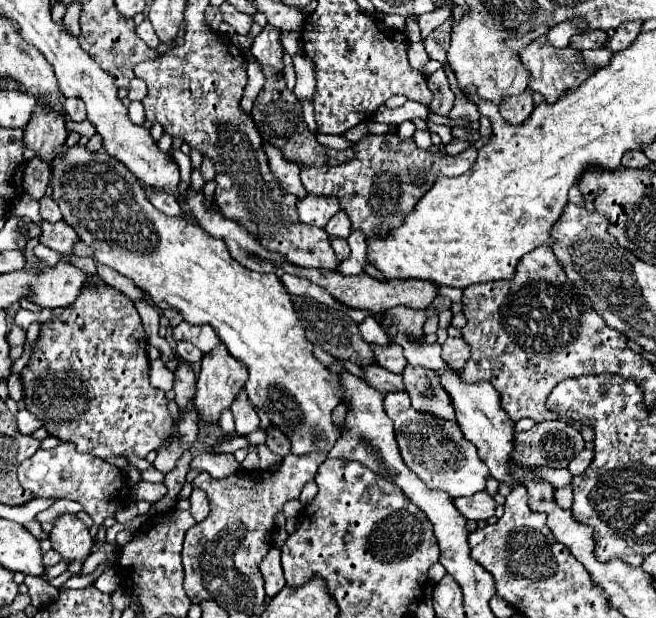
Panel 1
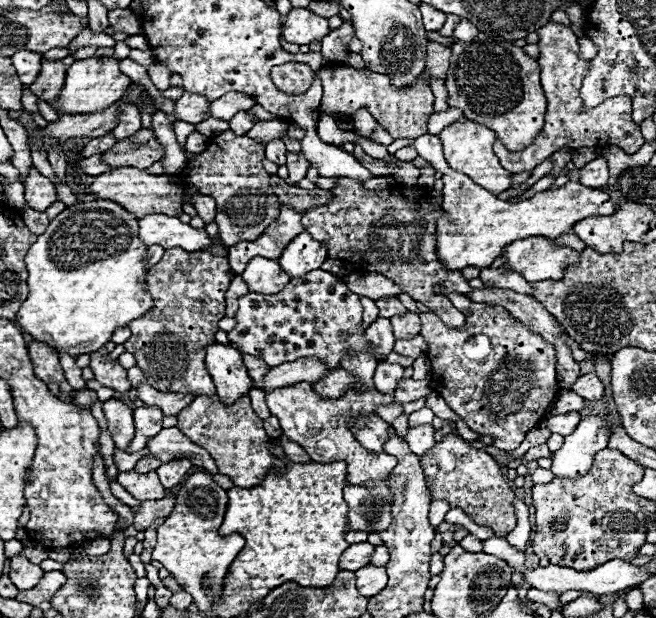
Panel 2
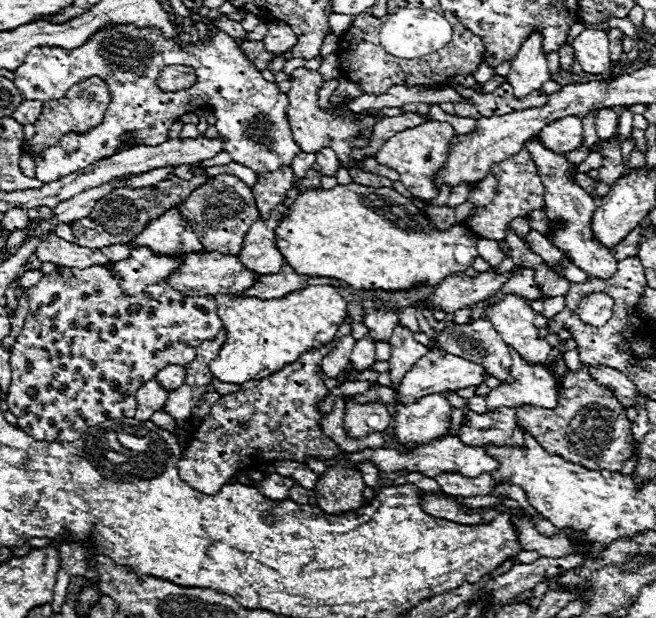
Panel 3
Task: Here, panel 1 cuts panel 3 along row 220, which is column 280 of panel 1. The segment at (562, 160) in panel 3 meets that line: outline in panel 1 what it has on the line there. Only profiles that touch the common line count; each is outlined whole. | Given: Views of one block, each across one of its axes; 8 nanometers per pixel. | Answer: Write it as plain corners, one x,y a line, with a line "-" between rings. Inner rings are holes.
276,546
270,548
270,552
264,556
264,560
260,564
260,572
264,576
266,596
272,598
286,586
282,564
280,564
280,548
276,548

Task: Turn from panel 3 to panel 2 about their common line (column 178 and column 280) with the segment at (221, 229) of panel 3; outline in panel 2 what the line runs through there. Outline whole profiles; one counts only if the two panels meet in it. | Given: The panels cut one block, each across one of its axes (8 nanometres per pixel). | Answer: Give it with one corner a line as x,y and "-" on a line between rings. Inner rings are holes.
226,130
212,138
206,152
196,154
192,160
188,160
188,166
180,174
184,186
190,186
196,192
212,196
216,200
216,224
220,228
224,246
234,246
244,240
258,240
280,214
282,204
276,200
276,194
270,188
262,158
264,144

